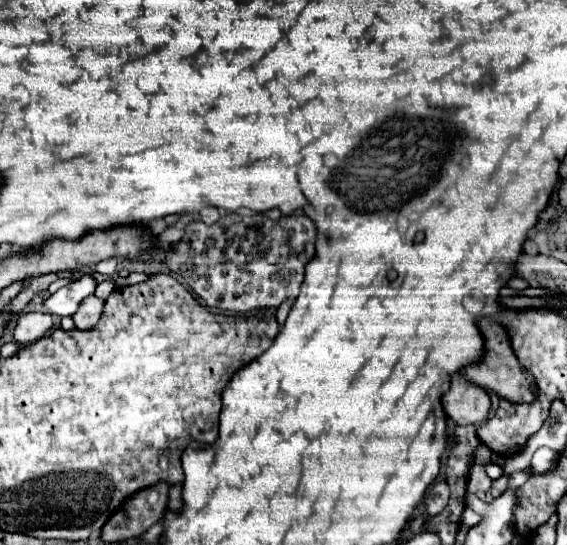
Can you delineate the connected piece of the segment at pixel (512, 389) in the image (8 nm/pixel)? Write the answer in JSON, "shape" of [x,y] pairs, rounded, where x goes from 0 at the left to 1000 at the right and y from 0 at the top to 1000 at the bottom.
{"shape":[[[843,585],[843,604],[854,618],[854,651],[847,662],[822,670],[818,673],[818,688],[843,710],[857,714],[857,717],[871,717],[889,732],[899,732],[903,739],[928,739],[935,732],[942,732],[945,725],[945,710],[942,710],[942,695],[938,688],[914,666],[914,659],[907,659],[907,644],[899,637],[896,615],[892,607],[885,607],[885,600],[871,589],[857,585]]]}

